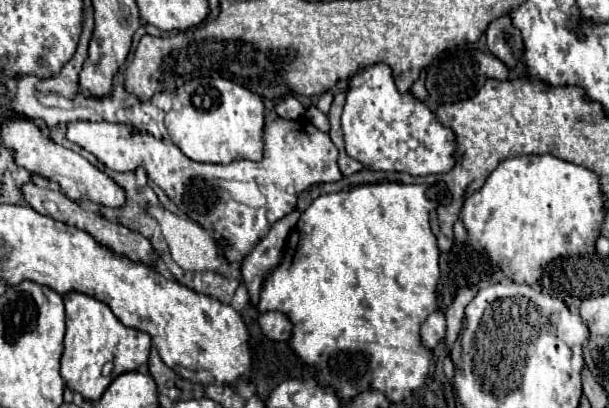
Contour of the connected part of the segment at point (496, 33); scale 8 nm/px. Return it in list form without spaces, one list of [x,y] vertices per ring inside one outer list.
[[[501,16],[487,26],[487,46],[493,56],[499,56],[513,72],[523,72],[519,58],[523,52],[523,40],[519,30],[511,26],[509,16]]]

